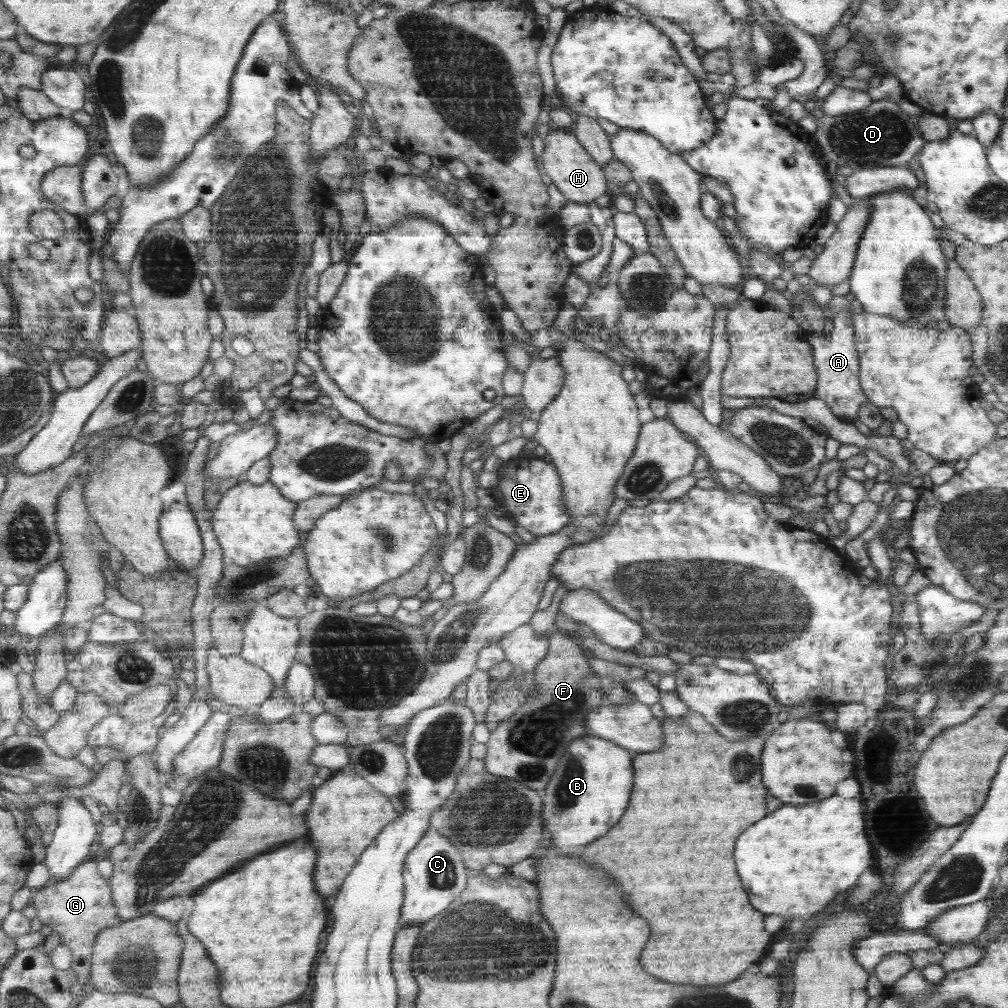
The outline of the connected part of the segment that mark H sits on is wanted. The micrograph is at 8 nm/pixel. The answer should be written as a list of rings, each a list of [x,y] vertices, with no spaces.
[[[570,129],[545,130],[543,170],[550,176],[558,191],[572,203],[588,204],[595,202],[602,194],[606,194],[607,178],[604,178],[601,166],[591,156],[591,153],[580,144],[578,137]]]

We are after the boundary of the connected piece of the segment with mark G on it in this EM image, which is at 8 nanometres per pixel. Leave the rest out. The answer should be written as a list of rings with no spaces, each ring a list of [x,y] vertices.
[[[87,860],[75,870],[75,874],[63,881],[50,881],[42,889],[34,891],[31,903],[37,908],[37,916],[44,925],[50,926],[61,937],[61,942],[74,951],[73,970],[76,972],[77,982],[91,982],[93,978],[93,957],[95,944],[101,932],[107,928],[120,926],[123,917],[119,915],[119,907],[115,903],[114,891],[110,880],[102,877],[98,870],[98,861]]]

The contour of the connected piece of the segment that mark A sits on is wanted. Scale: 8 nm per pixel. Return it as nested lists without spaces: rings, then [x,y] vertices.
[[[848,311],[836,313],[833,316],[834,329],[829,333],[811,333],[808,340],[814,344],[815,365],[819,373],[820,388],[816,388],[814,396],[821,398],[838,420],[854,424],[859,418],[860,406],[870,402],[863,392],[862,381],[859,377],[859,351],[855,345],[855,326]]]

